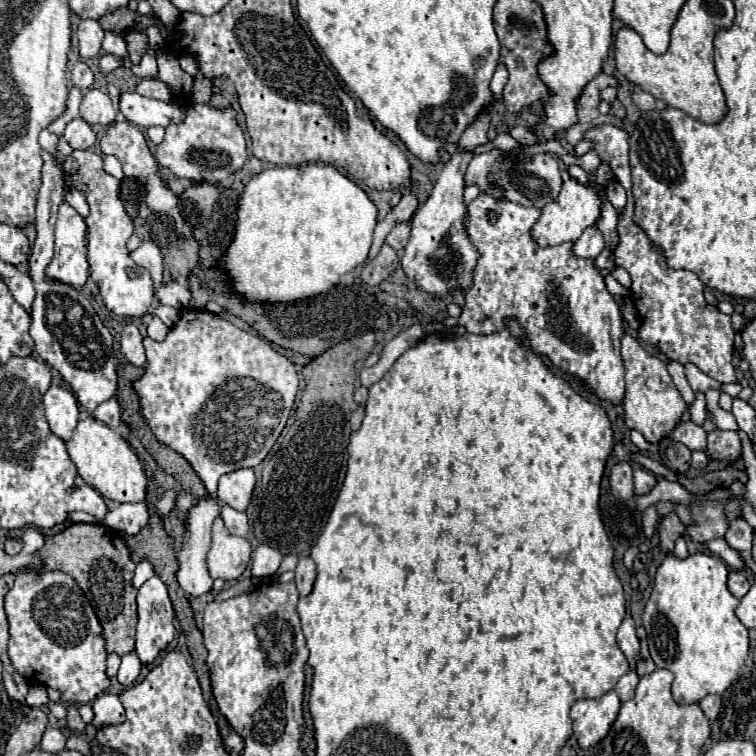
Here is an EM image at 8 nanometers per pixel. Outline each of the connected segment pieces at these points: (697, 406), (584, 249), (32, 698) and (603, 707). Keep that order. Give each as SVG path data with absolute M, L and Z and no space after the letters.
M696 393L696 401L690 405L690 417L696 425L704 425L704 417L706 417L706 397L704 397L704 393Z
M594 225L588 227L582 233L582 237L574 243L574 253L586 259L596 259L602 249L604 249L604 235Z
M30 685L30 691L28 691L26 701L24 701L28 707L42 707L48 701L50 699L48 699L48 693L46 693L44 685Z
M614 691L598 699L578 699L570 707L570 717L574 721L574 737L582 749L596 745L610 731L620 709L620 699Z

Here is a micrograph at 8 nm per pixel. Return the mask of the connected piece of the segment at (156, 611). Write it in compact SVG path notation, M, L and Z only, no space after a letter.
M160 577L138 589L138 617L136 655L142 665L150 665L174 639L174 609Z

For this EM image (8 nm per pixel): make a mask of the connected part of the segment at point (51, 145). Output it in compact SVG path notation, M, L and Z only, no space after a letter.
M44 129L44 131L40 133L40 145L42 145L46 151L50 151L52 155L56 155L56 141L58 141L58 137L56 137L54 133L50 133L48 129Z

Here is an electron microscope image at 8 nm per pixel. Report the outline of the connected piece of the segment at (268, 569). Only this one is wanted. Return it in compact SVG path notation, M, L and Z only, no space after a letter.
M258 545L254 549L254 559L252 559L252 575L256 577L272 577L280 563L282 563L282 553L270 545Z

